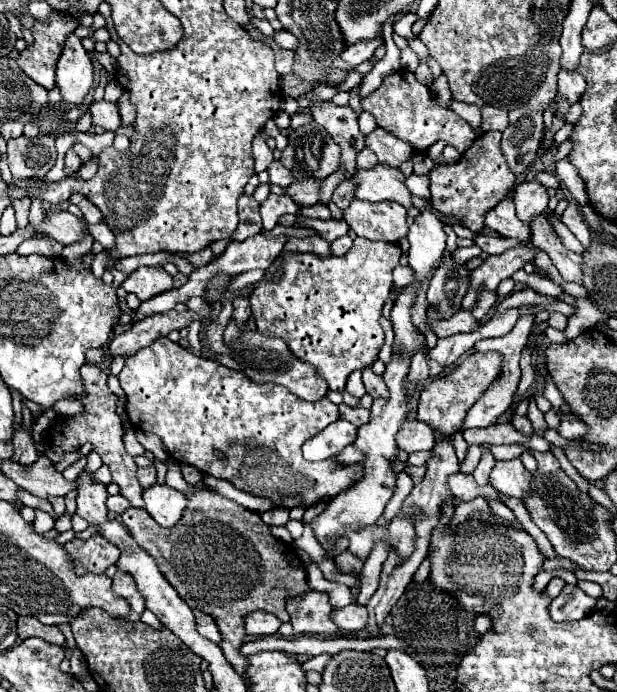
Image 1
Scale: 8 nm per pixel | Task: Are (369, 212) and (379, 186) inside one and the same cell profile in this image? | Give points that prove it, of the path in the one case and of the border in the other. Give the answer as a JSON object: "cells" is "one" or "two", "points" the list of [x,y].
{"cells":"two","points":[[355,198],[372,203],[393,201],[400,203],[407,210]]}

